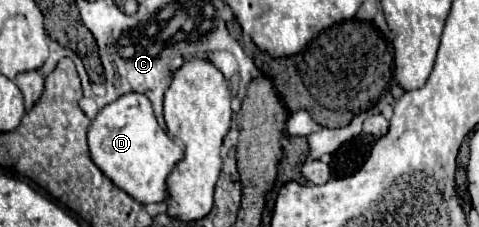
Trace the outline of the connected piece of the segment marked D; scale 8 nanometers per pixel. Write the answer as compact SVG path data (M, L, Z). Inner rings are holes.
M131 92L101 108L89 126L87 142L97 168L131 198L141 204L163 202L167 198L165 180L171 168L183 158L183 148L157 124L147 96Z

